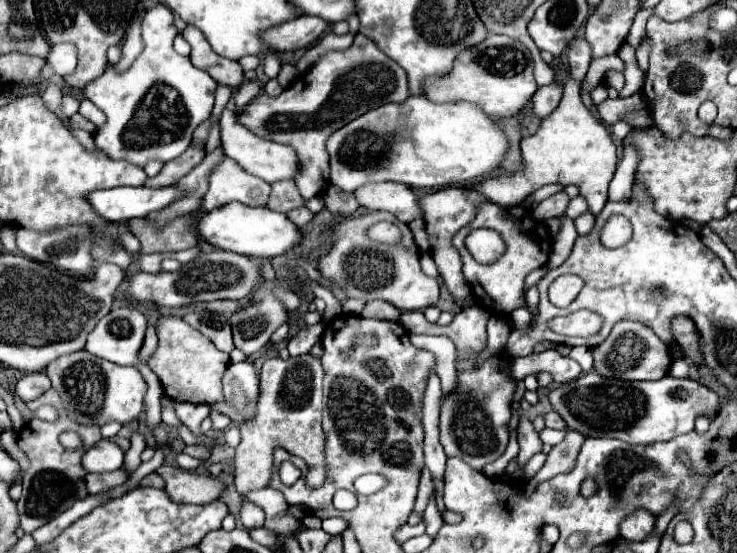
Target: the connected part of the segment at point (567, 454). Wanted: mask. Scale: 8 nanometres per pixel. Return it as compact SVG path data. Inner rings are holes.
M568 430L566 436L564 436L564 440L552 448L552 452L548 454L548 460L546 460L546 464L540 468L540 472L528 482L526 494L532 494L532 490L534 490L534 486L536 486L538 482L548 480L548 478L552 478L554 474L568 474L568 472L572 472L574 466L576 466L576 456L578 456L578 452L580 452L582 442L584 442L582 434L578 434L578 432L574 432L574 430Z

